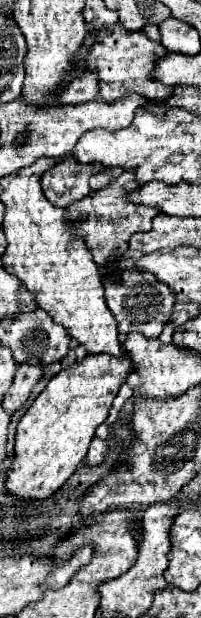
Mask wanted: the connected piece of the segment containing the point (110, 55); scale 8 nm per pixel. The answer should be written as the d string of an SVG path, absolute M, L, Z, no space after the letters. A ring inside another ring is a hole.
M112 24L112 26L104 26L98 32L96 44L92 46L90 54L86 56L86 68L98 72L100 94L106 102L114 102L128 92L136 92L148 100L150 114L164 118L166 112L170 110L170 106L166 102L172 96L174 88L152 78L152 70L156 68L156 62L164 56L166 56L166 48L162 46L162 42L154 42L154 40L146 38L142 32L128 32L120 24Z

